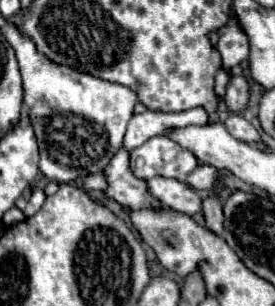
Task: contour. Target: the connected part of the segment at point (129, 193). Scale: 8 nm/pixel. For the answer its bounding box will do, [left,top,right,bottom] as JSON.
[102,148,160,208]

